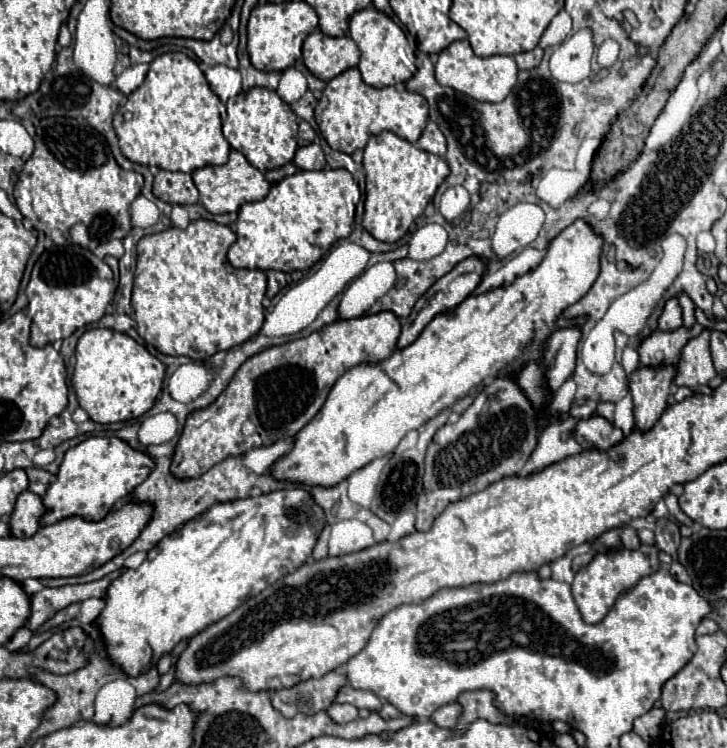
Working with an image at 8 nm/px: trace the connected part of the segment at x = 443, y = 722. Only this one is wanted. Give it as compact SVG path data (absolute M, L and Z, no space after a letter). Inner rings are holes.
M452 702L452 704L446 704L446 706L438 708L430 716L430 722L434 722L436 726L442 726L442 728L454 728L456 722L458 722L458 716L460 716L460 704Z

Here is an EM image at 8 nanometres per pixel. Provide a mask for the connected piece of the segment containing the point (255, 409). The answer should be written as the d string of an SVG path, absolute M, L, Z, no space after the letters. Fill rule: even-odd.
M378 312L352 320L336 320L306 338L254 354L238 368L230 384L208 408L194 410L186 418L170 472L180 480L198 478L230 456L242 456L248 450L268 446L284 436L294 436L318 414L330 388L344 372L358 364L378 364L386 360L396 350L398 336L398 318L392 312ZM246 420L258 426L256 434L242 434L240 428Z

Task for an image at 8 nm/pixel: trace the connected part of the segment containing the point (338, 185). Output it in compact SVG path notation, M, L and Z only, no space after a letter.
M324 168L318 172L300 170L274 184L264 200L240 208L236 222L238 240L228 250L228 262L234 268L308 270L334 242L352 234L354 210L360 198L358 184L344 168Z

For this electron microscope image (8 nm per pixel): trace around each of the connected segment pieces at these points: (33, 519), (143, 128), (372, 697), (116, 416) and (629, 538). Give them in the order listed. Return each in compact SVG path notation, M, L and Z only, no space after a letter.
M22 492L16 500L14 512L10 514L10 532L16 538L28 538L40 528L40 518L44 514L42 498L32 494L32 492Z
M182 52L162 54L150 62L144 84L126 98L126 104L120 106L114 116L114 130L120 140L120 150L130 162L138 162L142 166L158 166L172 172L194 172L204 166L224 164L230 154L230 144L222 136L220 103L206 82L204 72L192 58Z
M348 684L342 686L342 690L338 690L334 702L348 702L348 704L352 704L356 708L370 708L370 710L376 710L376 712L380 708L380 700L378 700L378 696L374 692L356 690L356 688L348 686Z
M86 330L76 344L76 366L72 388L80 406L94 422L126 422L146 414L162 390L166 366L142 344L116 330Z
M624 526L620 540L622 540L622 546L624 546L626 550L638 550L638 546L640 546L638 532L636 532L632 526Z

